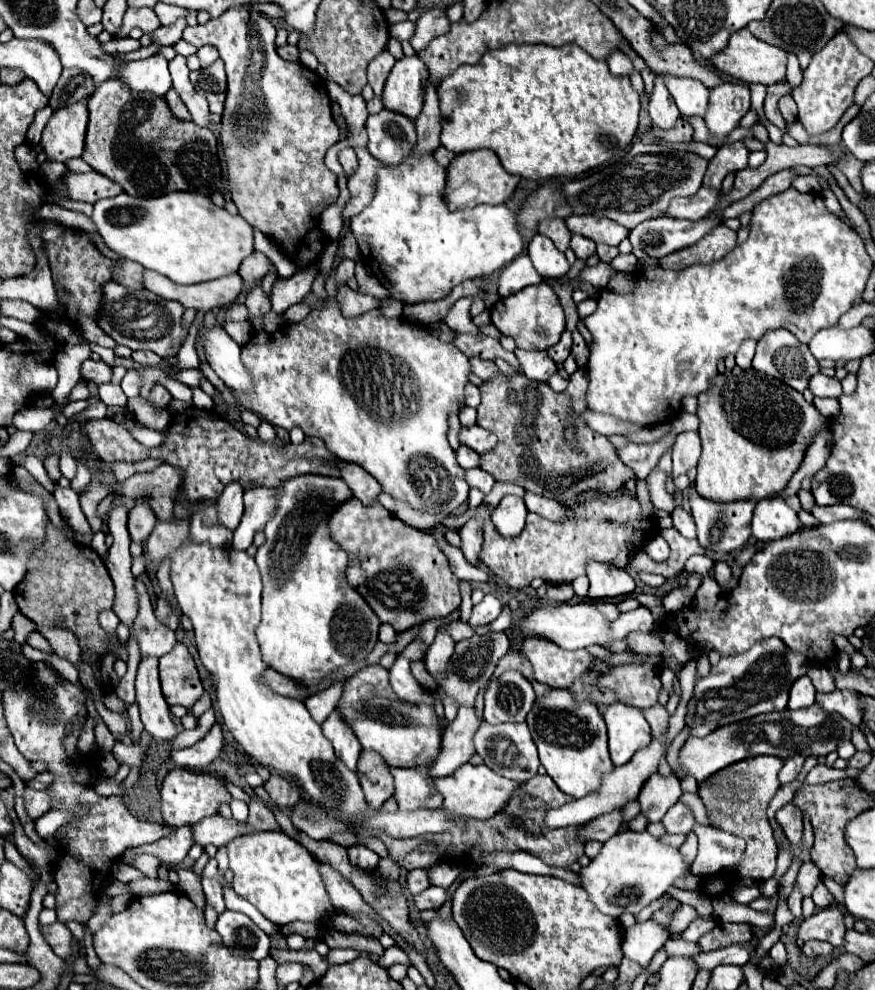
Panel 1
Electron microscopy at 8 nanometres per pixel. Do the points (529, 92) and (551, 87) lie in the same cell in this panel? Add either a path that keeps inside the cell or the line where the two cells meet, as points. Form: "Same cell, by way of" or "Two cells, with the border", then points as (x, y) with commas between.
Same cell, by way of (540, 94)

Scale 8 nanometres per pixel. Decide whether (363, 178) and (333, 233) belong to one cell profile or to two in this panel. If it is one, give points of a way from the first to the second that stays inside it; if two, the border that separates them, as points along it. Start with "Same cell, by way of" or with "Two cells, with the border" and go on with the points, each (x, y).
Two cells, with the border (344, 218), (343, 211), (346, 205), (348, 204), (348, 201), (350, 201), (351, 197), (351, 193), (348, 188), (348, 178)

